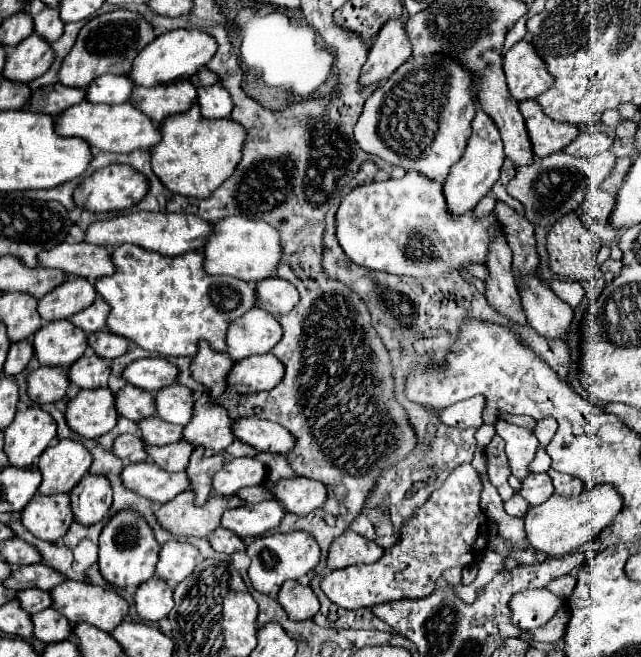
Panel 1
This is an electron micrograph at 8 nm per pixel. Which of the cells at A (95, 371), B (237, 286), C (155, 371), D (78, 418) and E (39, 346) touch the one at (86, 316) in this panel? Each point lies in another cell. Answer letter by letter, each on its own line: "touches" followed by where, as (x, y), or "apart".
A: apart
B: touches (108, 306)
C: apart
D: apart
E: touches (77, 326)

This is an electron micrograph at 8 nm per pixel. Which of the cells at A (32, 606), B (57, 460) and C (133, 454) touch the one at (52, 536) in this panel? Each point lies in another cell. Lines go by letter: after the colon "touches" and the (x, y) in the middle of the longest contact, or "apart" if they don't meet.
A: apart
B: touches (53, 494)
C: apart

